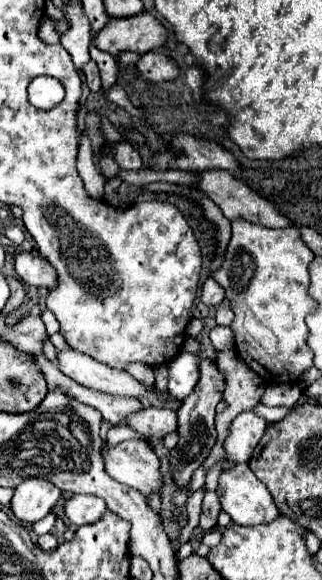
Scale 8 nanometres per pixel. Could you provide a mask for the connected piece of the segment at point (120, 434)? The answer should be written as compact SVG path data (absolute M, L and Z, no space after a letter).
M119 424L112 426L107 432L106 443L109 446L113 446L130 439L146 441L149 437L136 432L128 425Z

